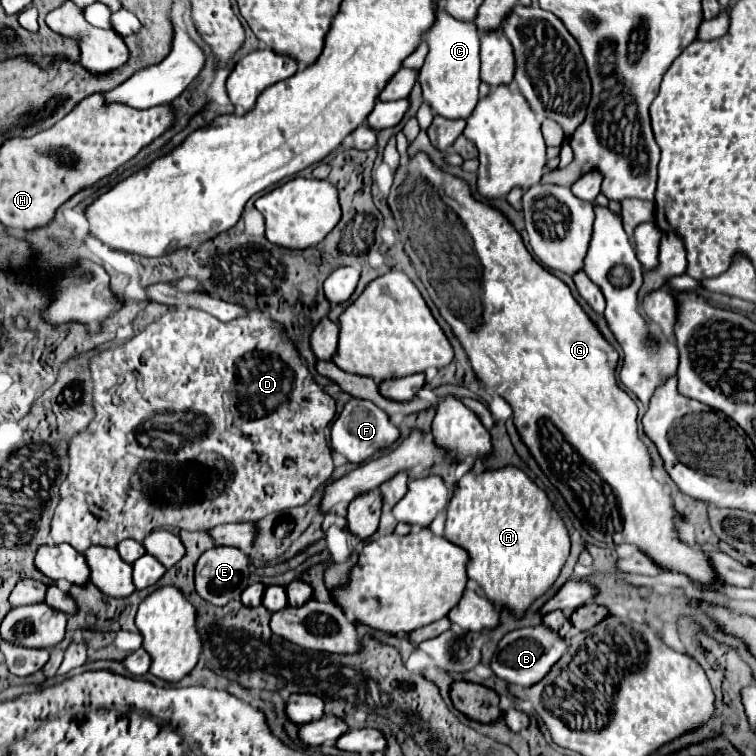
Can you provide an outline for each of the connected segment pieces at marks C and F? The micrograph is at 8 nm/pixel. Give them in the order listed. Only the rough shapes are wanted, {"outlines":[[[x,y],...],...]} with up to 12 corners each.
{"outlines":[[[436,6],[418,76],[434,114],[468,118],[478,102],[476,22]],[[368,400],[346,402],[330,450],[362,464],[400,432]]]}

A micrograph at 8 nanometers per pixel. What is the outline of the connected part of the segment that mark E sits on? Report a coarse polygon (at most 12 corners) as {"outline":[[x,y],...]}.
{"outline":[[214,546],[196,564],[196,592],[214,606],[248,586],[248,554]]}

